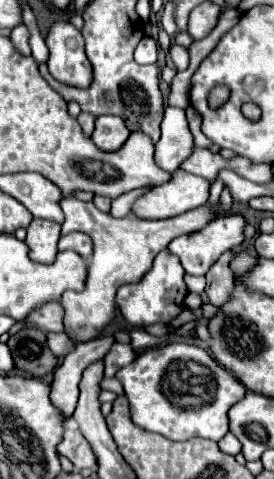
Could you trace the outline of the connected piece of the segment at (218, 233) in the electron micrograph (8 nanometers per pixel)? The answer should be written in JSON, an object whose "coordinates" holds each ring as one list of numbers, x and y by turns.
{"coordinates":[[224,214,220,218,216,218,214,222,210,222,206,228,194,232,194,234,184,234,178,236,170,242,168,250,172,250,172,254,180,256,180,262,184,266,184,270,188,274,194,276,204,276,210,266,228,250,234,250,236,246,240,246,244,242,244,228,246,228,246,220,240,214]]}

